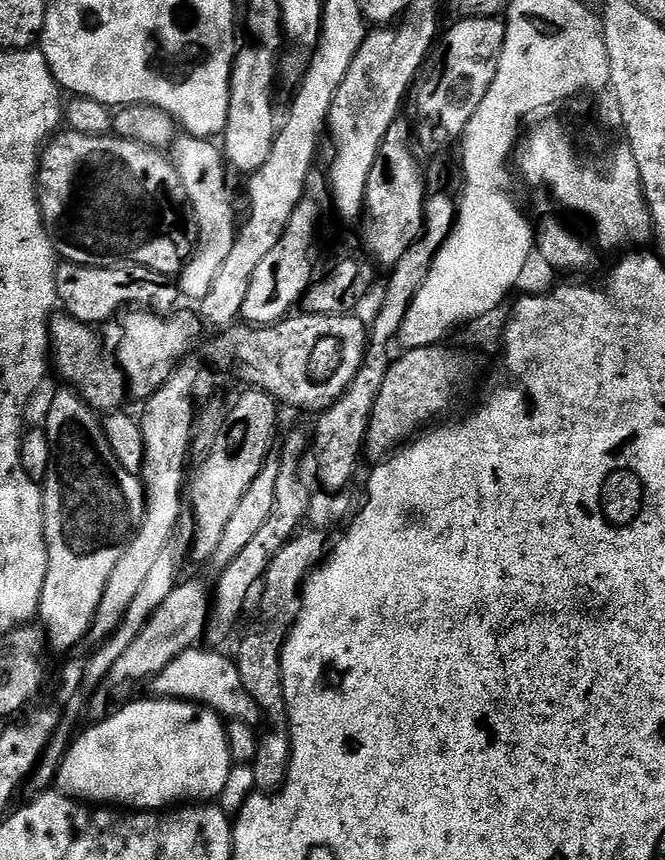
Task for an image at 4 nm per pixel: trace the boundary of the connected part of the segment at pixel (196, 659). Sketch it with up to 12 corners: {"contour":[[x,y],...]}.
{"contour":[[212,646],[187,648],[151,695],[188,700],[253,726],[260,707],[236,661]]}

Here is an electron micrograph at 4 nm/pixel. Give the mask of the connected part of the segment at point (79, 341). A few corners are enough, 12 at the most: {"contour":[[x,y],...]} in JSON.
{"contour":[[48,322],[50,360],[95,408],[123,409],[126,376],[95,327]]}

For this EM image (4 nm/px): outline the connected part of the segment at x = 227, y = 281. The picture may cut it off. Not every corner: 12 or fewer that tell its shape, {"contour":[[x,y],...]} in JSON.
{"contour":[[323,9],[320,41],[270,158],[247,177],[248,221],[199,315],[243,313],[254,270],[308,190],[334,94],[369,31]]}

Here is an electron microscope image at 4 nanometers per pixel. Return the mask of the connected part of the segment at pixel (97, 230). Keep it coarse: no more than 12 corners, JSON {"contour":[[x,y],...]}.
{"contour":[[64,130],[36,197],[57,257],[175,277],[196,249],[163,151]]}

